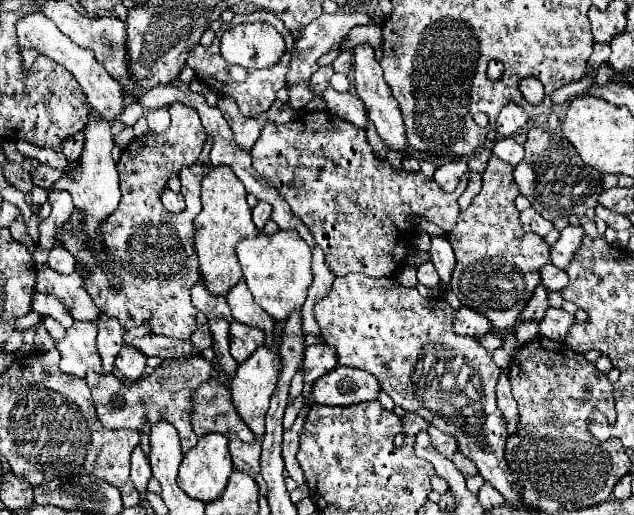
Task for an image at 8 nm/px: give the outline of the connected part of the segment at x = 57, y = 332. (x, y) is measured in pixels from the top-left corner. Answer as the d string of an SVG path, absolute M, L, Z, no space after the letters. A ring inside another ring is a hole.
M45 316L45 318L43 318L43 324L45 324L45 328L49 330L49 334L51 334L55 340L65 334L65 328L63 328L55 318L51 318L51 316Z

